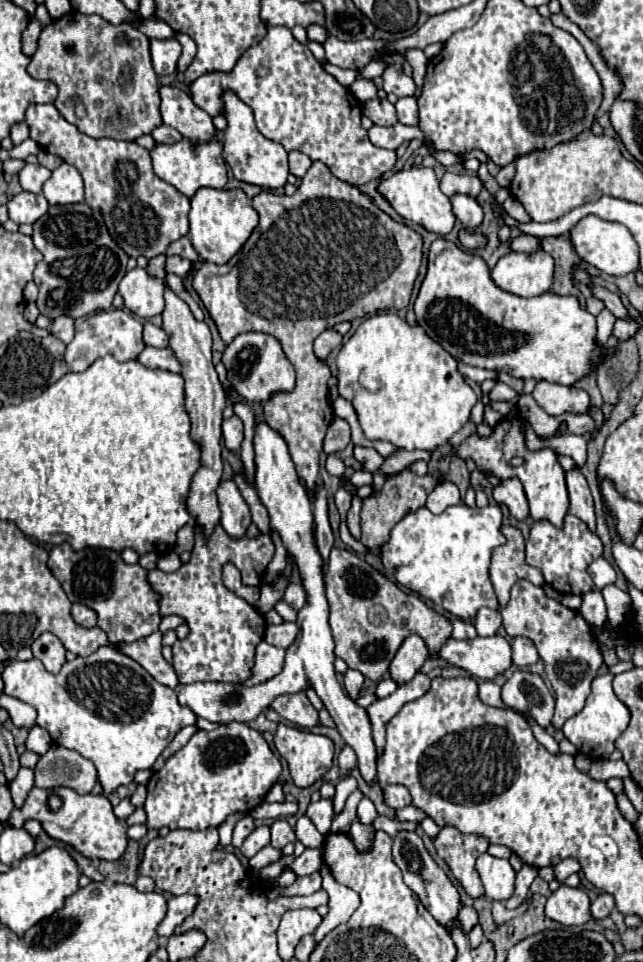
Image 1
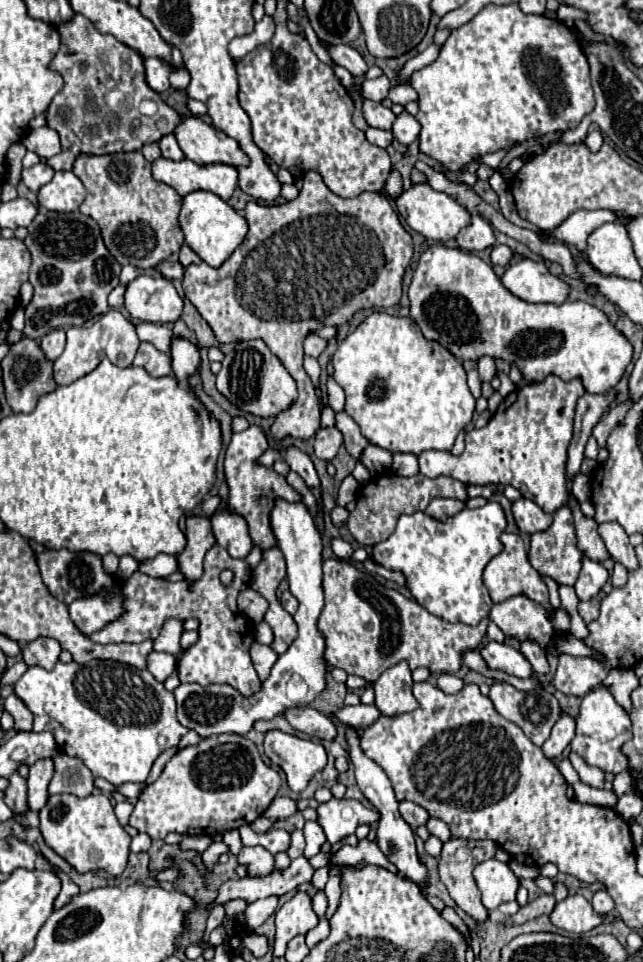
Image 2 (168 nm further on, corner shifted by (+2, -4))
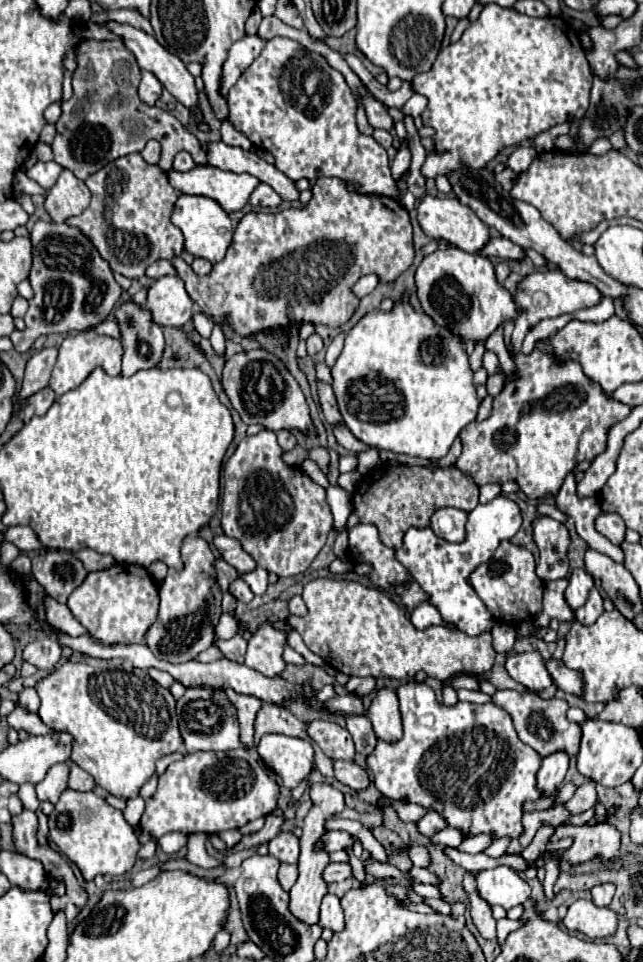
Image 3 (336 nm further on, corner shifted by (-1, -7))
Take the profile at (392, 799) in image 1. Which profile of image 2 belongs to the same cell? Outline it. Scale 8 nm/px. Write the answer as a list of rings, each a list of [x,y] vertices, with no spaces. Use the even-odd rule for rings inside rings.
[[[400,802],[400,814],[412,830],[416,830],[418,826],[426,826],[426,822],[430,820],[430,814],[426,810],[420,810],[420,806],[416,806],[414,802]]]

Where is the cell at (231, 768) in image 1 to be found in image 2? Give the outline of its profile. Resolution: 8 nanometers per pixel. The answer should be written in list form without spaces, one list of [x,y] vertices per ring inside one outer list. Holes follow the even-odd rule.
[[[236,734],[210,736],[200,740],[196,746],[178,750],[170,758],[160,778],[154,784],[146,786],[138,796],[138,802],[130,814],[130,826],[140,832],[146,832],[150,838],[166,838],[166,834],[170,832],[204,836],[224,834],[244,824],[252,824],[258,816],[262,816],[270,802],[276,798],[280,784],[280,774],[262,762],[254,742]]]

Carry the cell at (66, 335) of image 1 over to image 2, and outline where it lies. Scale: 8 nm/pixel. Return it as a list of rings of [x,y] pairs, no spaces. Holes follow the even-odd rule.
[[[62,328],[48,332],[48,334],[40,340],[40,348],[42,348],[44,356],[46,356],[48,360],[52,360],[52,362],[62,354],[64,344],[66,344],[66,334],[64,334]]]

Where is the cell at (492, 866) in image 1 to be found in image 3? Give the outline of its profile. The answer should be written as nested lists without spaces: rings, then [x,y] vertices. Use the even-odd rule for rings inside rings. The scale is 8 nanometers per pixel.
[[[509,867],[481,871],[477,875],[477,889],[489,905],[501,905],[505,909],[525,903],[531,895],[531,887],[527,885],[527,881]]]

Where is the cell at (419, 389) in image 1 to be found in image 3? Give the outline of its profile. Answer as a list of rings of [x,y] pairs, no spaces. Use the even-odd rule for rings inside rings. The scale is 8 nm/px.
[[[397,303],[393,307],[393,311],[385,313],[385,311],[373,311],[367,313],[345,337],[345,347],[335,363],[335,367],[331,369],[333,373],[333,391],[339,403],[339,411],[343,415],[343,423],[347,425],[347,429],[365,445],[373,447],[373,449],[387,449],[393,453],[405,453],[411,457],[423,457],[423,459],[441,459],[447,455],[447,451],[451,449],[455,437],[459,435],[459,431],[463,427],[467,427],[471,421],[475,421],[477,417],[477,409],[479,409],[479,399],[475,393],[475,385],[473,385],[473,371],[469,369],[467,363],[467,353],[461,341],[455,341],[455,337],[451,337],[451,333],[447,333],[447,329],[439,329],[427,315],[423,313],[415,313],[413,307],[409,303]]]

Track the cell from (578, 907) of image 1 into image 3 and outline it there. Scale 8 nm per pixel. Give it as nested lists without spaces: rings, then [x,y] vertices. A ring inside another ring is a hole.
[[[579,899],[569,905],[563,925],[569,931],[579,931],[591,939],[603,939],[615,933],[617,915],[607,907],[597,907],[593,901]]]

